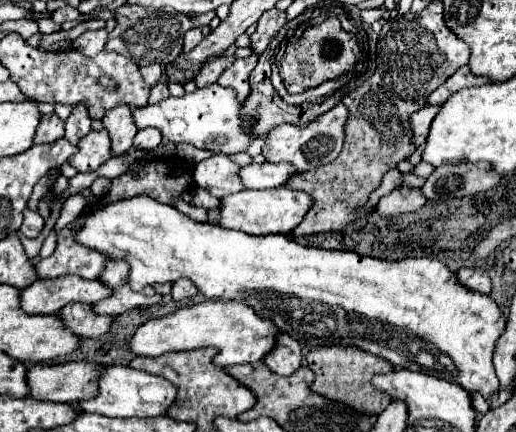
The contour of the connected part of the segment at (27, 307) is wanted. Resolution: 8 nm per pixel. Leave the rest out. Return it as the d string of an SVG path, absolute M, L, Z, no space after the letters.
M74 275L56 279L38 279L18 291L20 307L30 315L52 315L68 303L96 303L110 295L110 289L98 281L86 281Z

